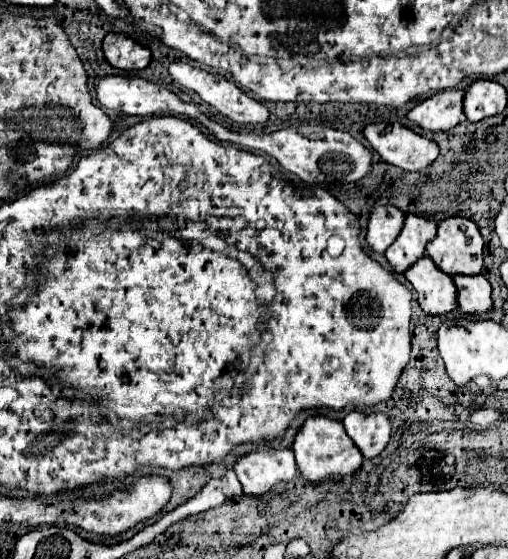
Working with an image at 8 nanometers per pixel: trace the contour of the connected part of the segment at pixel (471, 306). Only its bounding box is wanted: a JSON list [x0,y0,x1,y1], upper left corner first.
[453,275,491,313]

